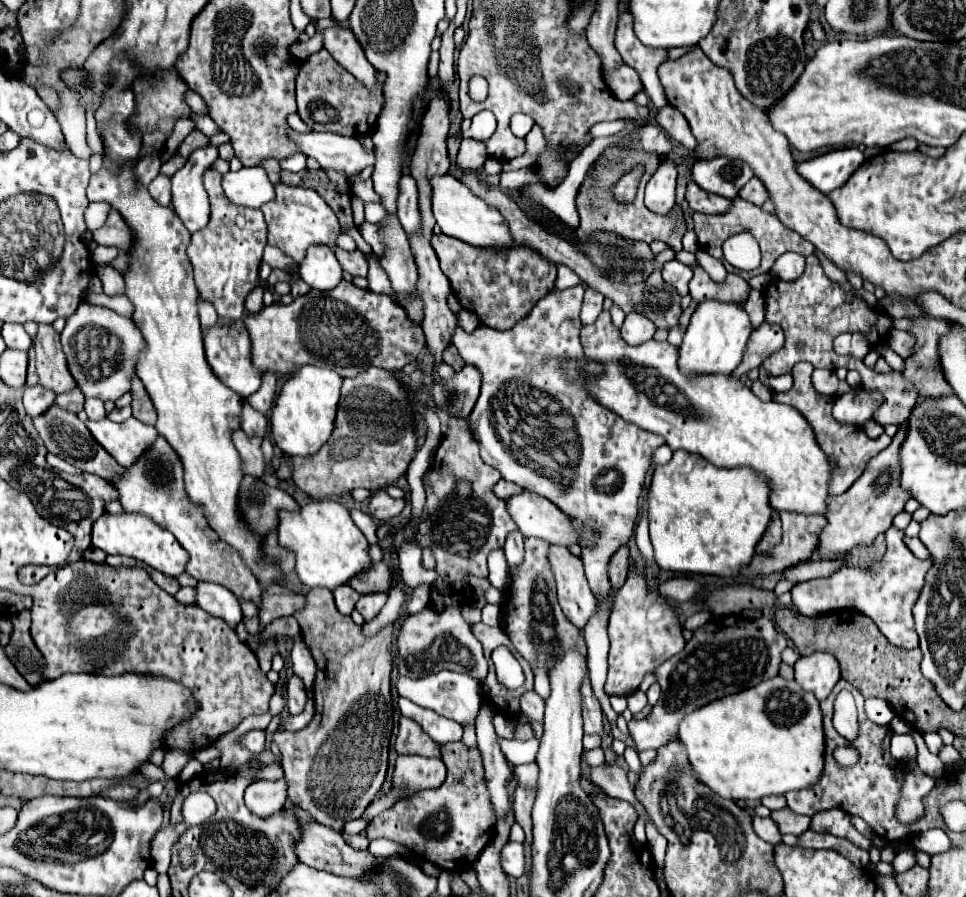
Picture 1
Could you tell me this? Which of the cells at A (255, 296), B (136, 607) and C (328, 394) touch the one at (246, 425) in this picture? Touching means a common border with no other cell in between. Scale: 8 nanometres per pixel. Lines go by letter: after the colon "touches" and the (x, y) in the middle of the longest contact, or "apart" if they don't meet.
A: apart
B: apart
C: touches (268, 425)

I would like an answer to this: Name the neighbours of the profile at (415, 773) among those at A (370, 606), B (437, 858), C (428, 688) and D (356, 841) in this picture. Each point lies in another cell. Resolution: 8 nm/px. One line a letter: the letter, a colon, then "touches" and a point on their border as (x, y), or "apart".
A: apart
B: touches (436, 786)
C: apart
D: apart

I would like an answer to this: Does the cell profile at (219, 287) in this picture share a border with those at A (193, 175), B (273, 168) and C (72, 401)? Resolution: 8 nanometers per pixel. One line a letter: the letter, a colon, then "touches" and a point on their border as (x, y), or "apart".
A: touches (208, 201)
B: apart
C: apart

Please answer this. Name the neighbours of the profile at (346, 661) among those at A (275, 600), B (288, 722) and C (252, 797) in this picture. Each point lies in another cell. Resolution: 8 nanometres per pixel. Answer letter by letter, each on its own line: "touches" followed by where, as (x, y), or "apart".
A: touches (300, 608)
B: touches (298, 730)
C: touches (286, 787)

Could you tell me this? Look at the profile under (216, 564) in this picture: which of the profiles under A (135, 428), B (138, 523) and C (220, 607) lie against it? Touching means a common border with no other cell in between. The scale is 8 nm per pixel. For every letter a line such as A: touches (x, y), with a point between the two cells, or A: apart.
A: touches (141, 453)
B: touches (167, 530)
C: touches (218, 584)

